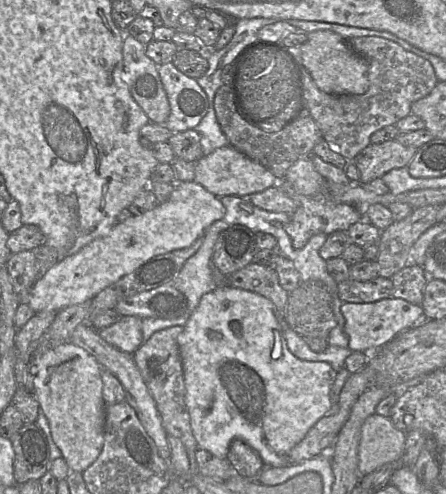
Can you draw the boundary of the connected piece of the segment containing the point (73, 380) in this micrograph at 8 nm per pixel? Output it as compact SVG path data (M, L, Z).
M71 342L60 344L32 360L38 365L34 396L49 422L52 438L70 471L82 473L98 458L104 445L106 404L102 395L102 366Z

